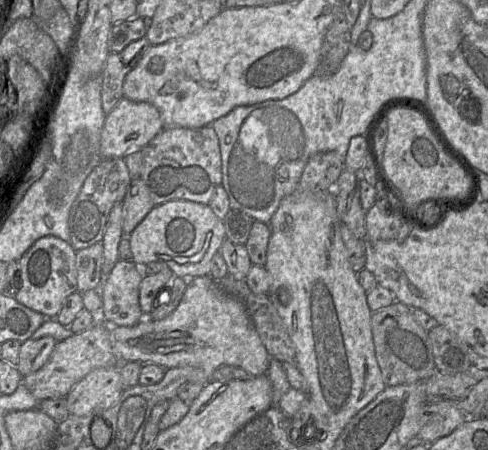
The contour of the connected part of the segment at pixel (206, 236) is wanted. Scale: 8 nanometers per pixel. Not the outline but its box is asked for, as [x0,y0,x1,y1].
[129,200,225,279]

